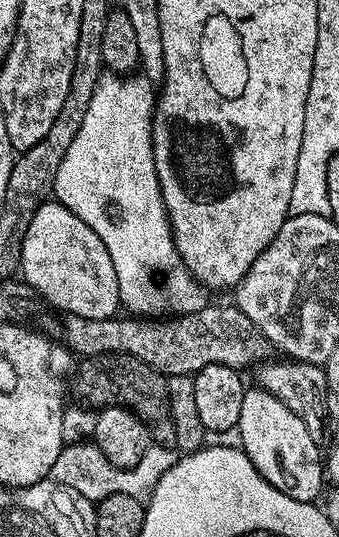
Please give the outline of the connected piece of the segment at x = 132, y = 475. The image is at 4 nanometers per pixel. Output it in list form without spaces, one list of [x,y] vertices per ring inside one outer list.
[[[79,442],[65,445],[55,465],[49,474],[49,479],[55,484],[72,489],[78,496],[88,498],[96,504],[99,500],[110,497],[112,493],[127,494],[130,498],[145,501],[153,492],[156,482],[170,469],[177,460],[175,451],[150,445],[146,448],[140,459],[130,468],[117,468],[96,444],[92,442]]]

